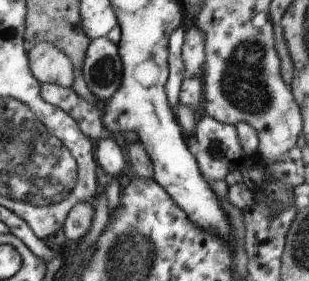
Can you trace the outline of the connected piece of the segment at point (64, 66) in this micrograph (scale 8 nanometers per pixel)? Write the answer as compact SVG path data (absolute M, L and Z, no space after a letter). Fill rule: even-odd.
M36 41L32 46L27 46L27 57L37 82L71 88L75 68L63 50L55 48L49 41Z

